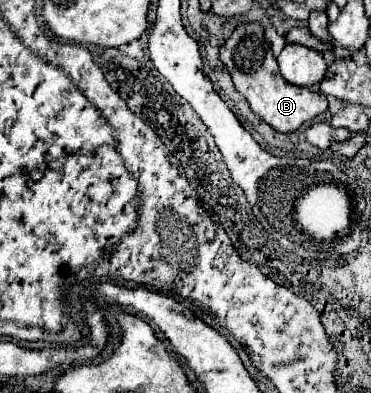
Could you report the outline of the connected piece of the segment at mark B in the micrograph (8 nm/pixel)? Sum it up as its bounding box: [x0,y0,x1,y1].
[220,22,328,134]

